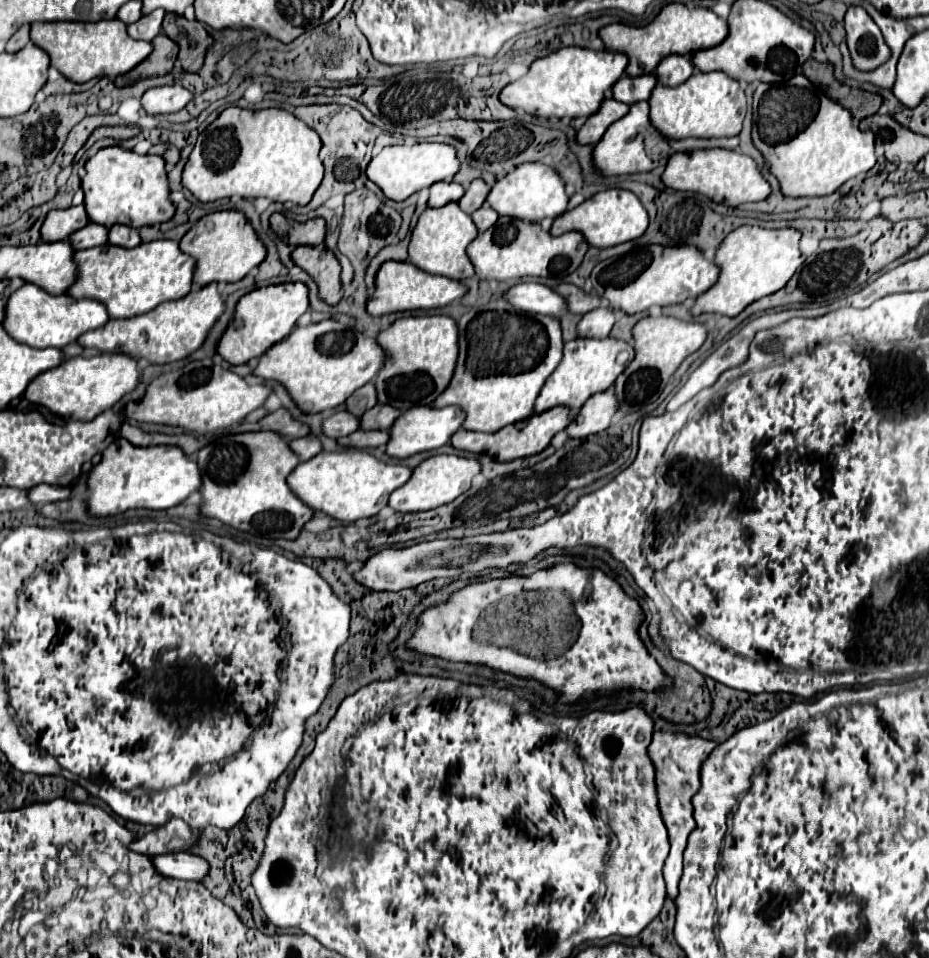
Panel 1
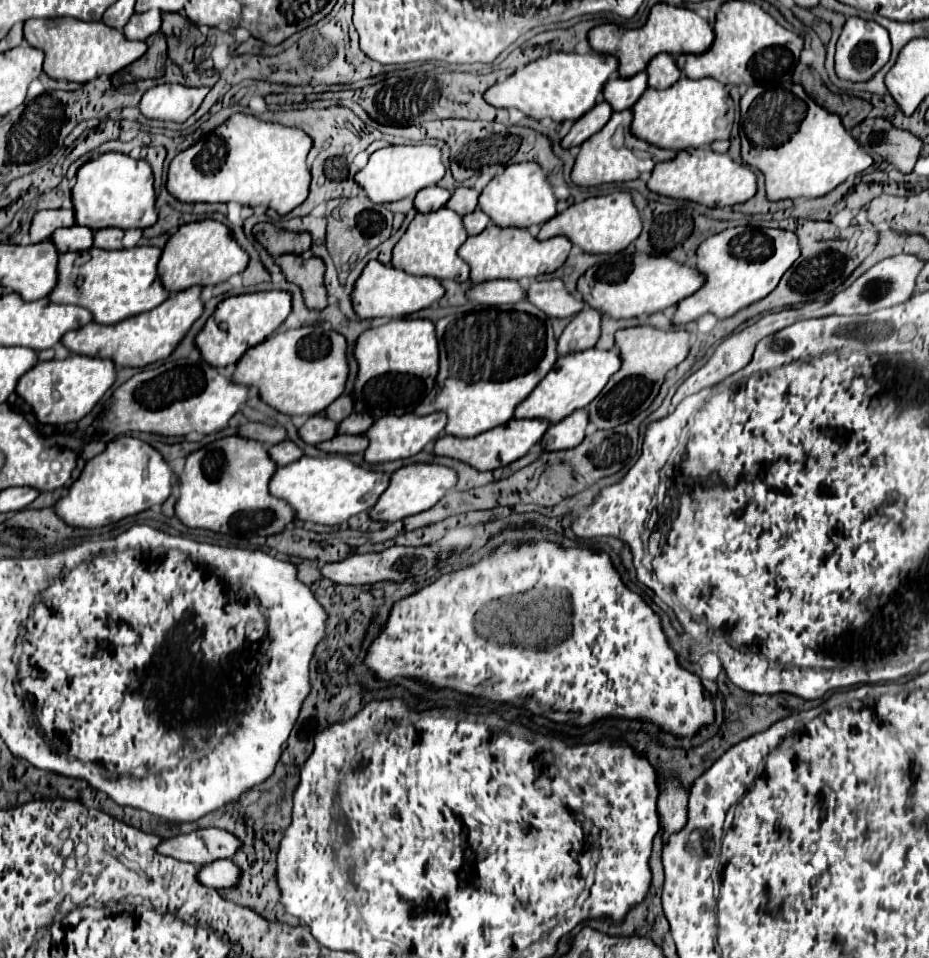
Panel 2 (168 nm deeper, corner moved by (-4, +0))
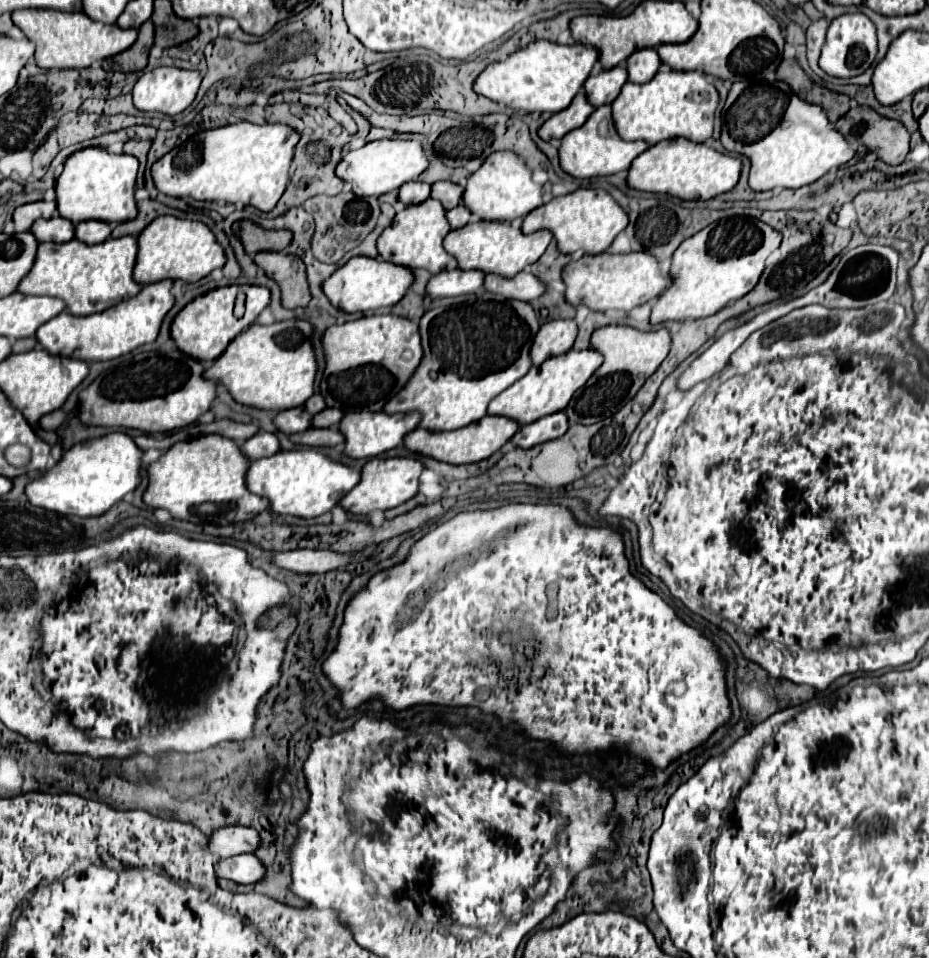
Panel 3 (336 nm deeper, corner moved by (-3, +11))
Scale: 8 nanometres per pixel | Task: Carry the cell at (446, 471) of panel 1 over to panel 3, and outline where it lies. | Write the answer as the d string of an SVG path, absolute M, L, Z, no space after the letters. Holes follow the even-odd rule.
M372 458L362 466L360 482L346 494L346 498L342 498L338 502L338 506L356 516L364 516L372 510L390 510L390 508L410 500L412 496L416 496L418 476L422 470L424 470L422 462L418 462L414 458L386 458L386 460Z

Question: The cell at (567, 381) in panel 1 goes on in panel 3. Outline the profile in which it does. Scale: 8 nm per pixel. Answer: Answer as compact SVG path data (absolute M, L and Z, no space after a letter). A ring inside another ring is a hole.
M590 348L580 350L580 352L568 350L560 356L554 356L546 362L542 362L540 366L532 366L524 374L522 380L514 382L510 388L506 388L502 394L498 394L494 398L494 402L490 402L490 408L486 414L506 416L506 418L516 420L522 426L522 424L530 424L542 416L560 412L566 408L566 402L570 402L574 392L586 384L590 374L594 374L594 370L600 364L602 364L602 356Z

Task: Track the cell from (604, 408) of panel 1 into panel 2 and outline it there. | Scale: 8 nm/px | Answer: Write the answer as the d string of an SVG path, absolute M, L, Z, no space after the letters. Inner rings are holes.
M585 409L573 411L563 421L549 427L549 431L543 437L543 447L547 451L559 451L559 449L573 449L585 439L585 427L589 423L589 413Z

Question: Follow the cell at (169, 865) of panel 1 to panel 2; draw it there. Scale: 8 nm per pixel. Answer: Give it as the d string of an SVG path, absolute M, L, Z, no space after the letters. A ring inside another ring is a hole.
M217 859L199 867L197 881L215 889L231 887L235 881L239 881L239 867L235 867L229 859Z

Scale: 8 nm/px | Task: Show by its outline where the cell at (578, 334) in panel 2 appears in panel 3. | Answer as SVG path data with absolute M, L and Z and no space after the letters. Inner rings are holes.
M552 320L542 324L530 346L530 360L534 362L534 366L552 356L568 352L574 344L576 330L576 320Z

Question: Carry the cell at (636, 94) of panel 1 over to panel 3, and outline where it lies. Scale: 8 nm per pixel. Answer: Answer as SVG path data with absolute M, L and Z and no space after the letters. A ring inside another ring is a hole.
M622 66L602 70L596 76L588 76L584 82L586 100L598 108L604 104L612 104L612 100L620 94L622 86L626 84L626 70Z

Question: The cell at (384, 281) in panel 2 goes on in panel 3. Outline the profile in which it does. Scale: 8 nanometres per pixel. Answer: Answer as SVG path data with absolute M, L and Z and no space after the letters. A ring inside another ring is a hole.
M366 256L350 258L344 266L340 266L330 278L322 282L322 290L330 304L344 312L368 312L376 308L394 306L410 288L412 272L404 266L396 266L384 260L374 260Z

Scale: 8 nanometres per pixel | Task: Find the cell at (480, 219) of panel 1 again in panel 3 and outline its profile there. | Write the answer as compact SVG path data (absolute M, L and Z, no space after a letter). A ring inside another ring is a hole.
M458 204L456 208L452 208L452 210L446 212L446 220L448 220L448 224L450 224L452 230L466 226L470 222L470 218L472 218L472 214L470 214L470 210L464 204Z

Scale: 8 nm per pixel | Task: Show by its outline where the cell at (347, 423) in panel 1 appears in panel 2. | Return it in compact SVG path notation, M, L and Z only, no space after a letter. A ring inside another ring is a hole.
M315 415L315 417L307 419L305 425L301 425L299 435L305 443L317 445L317 443L323 443L323 441L335 437L337 429L339 429L339 423L335 423L333 419L325 417L325 415Z

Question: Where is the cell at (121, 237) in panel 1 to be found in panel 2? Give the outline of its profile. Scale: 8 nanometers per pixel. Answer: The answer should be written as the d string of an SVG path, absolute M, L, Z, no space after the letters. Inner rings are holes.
M107 227L107 229L99 229L95 233L95 247L99 249L123 249L123 229L117 227Z

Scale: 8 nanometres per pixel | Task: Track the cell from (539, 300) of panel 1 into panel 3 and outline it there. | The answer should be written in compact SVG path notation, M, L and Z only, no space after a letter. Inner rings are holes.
M456 268L450 272L440 272L428 280L426 296L430 300L436 300L436 298L472 294L472 292L482 290L482 280L484 280L484 272L478 272L478 270Z

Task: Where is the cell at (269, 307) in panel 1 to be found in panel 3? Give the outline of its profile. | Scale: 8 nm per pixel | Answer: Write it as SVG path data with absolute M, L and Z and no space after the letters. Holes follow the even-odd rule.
M224 286L210 290L192 300L190 304L186 304L176 314L176 318L170 324L170 338L174 340L176 348L182 350L184 354L200 362L212 362L226 350L230 340L234 340L242 330L246 330L256 320L256 316L268 306L268 302L270 302L270 292L262 286ZM240 292L246 294L246 312L242 318L236 318L232 314L232 308Z

